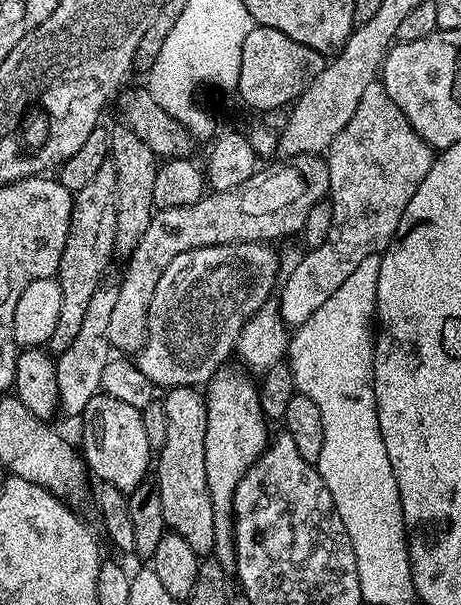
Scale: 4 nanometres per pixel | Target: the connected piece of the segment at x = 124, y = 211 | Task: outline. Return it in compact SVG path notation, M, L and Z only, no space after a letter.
M118 124L114 131L111 129L108 141L110 144L108 160L116 168L116 240L114 248L119 255L128 256L134 251L136 244L140 244L140 236L144 236L144 232L148 232L148 224L156 213L152 200L152 187L156 181L160 158L125 124Z

